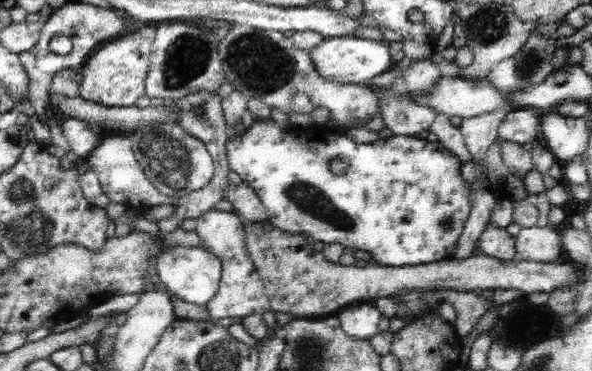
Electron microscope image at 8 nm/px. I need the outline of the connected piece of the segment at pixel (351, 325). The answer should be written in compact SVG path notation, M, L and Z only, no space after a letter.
M357 302L338 311L341 327L348 336L357 339L370 339L385 323L387 313L378 306Z

